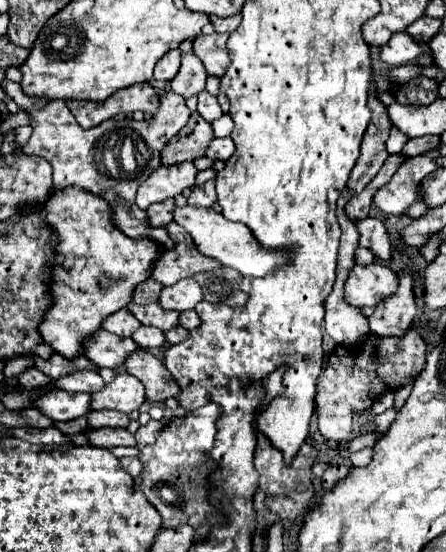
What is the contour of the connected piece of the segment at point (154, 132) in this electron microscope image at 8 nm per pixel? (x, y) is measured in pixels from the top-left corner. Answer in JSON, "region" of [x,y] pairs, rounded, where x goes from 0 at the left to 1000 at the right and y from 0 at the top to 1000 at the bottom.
{"region":[[[390,165],[359,168],[359,194],[336,219],[242,216],[211,234],[184,234],[170,216],[161,216],[148,187],[135,179],[99,194],[72,194],[58,205],[67,208],[72,248],[49,274],[85,281],[117,299],[121,342],[170,335],[224,353],[242,368],[278,361],[287,375],[300,368],[314,332],[359,299],[359,274],[368,270],[368,259],[377,259],[377,252],[386,252],[386,245],[395,245],[426,212],[413,176]]]}

